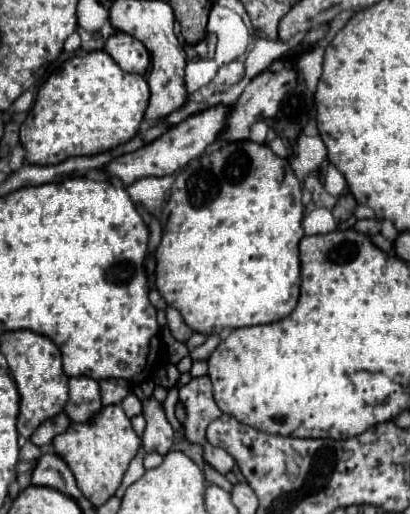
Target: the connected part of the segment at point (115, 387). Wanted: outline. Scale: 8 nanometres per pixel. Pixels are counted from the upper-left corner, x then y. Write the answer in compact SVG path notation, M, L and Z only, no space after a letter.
M110 380L110 382L100 382L102 390L102 404L120 404L128 394L130 394L130 384L122 380Z

